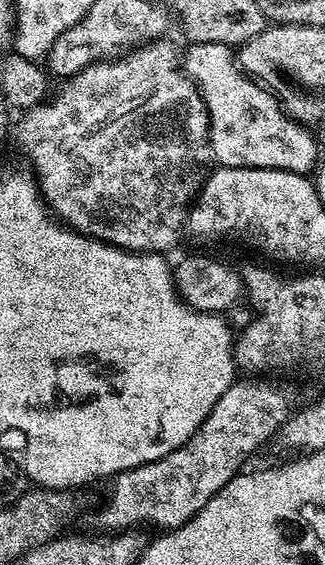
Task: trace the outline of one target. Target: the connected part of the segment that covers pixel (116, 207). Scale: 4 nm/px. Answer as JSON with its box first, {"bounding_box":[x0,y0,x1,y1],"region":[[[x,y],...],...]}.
{"bounding_box":[16,39,210,254],"region":[[[157,39],[133,48],[115,59],[97,61],[96,64],[67,78],[61,85],[64,86],[57,93],[55,90],[43,103],[27,110],[21,116],[24,118],[16,129],[16,141],[20,144],[25,159],[32,164],[31,172],[38,182],[40,196],[46,202],[47,208],[67,228],[95,237],[96,240],[103,241],[105,245],[114,245],[117,249],[127,249],[133,253],[167,254],[167,249],[179,239],[180,233],[182,237],[188,210],[192,202],[196,200],[200,186],[204,184],[210,172],[209,166],[204,166],[207,161],[210,161],[208,110],[193,78],[182,68],[181,54],[179,52],[176,54],[175,47],[168,42],[168,39]]]}

